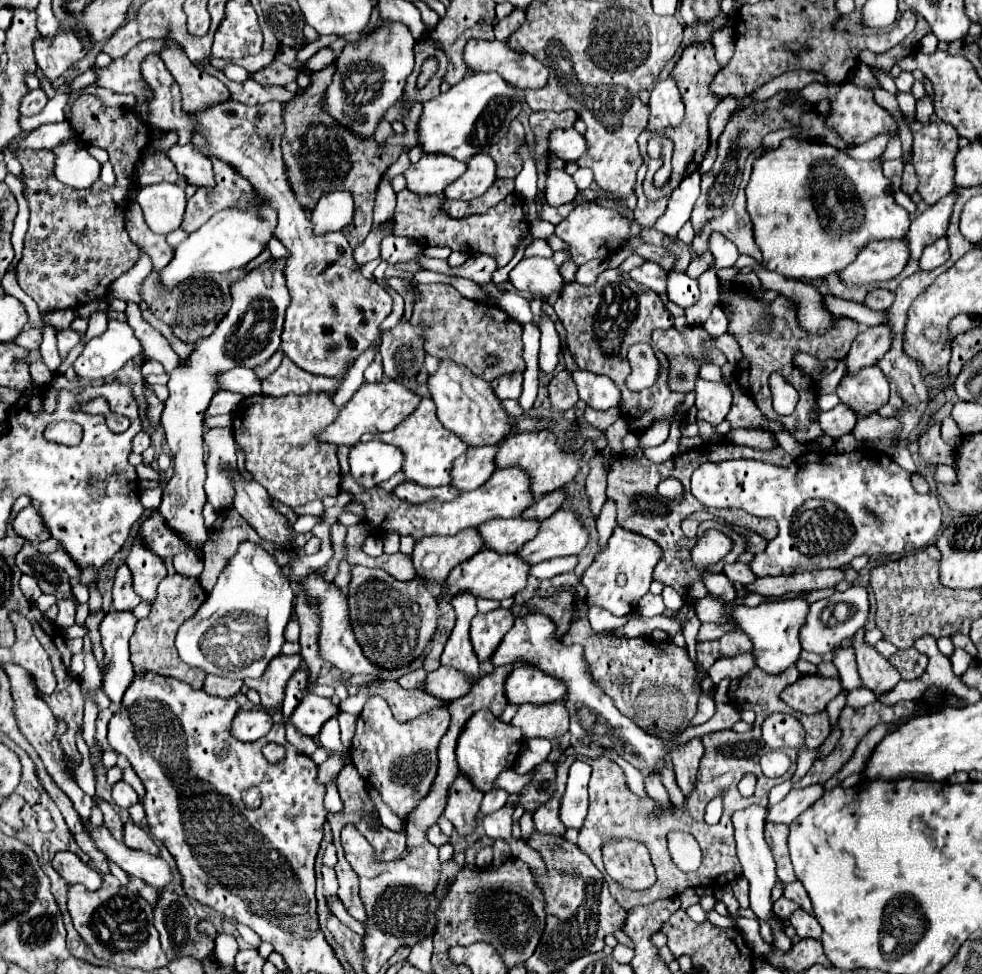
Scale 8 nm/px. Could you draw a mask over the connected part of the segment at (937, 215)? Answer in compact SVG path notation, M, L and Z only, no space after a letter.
M956 192L940 198L940 202L932 204L926 212L922 212L912 220L912 226L906 236L910 240L910 260L918 260L928 244L946 236L948 218L952 214L954 204L956 204Z

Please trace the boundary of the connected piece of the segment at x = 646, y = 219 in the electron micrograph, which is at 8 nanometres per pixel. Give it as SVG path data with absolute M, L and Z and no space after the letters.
M642 164L640 166L636 177L636 197L637 204L636 210L634 210L634 220L640 222L642 226L654 226L654 222L664 214L666 210L666 204L668 204L668 198L658 198L658 200L650 200L644 190L642 190L642 180L646 176L648 166Z

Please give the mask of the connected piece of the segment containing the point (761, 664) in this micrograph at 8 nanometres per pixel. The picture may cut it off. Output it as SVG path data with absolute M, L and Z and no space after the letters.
M704 572L704 582L706 588L710 590L710 594L722 598L722 602L726 606L732 608L732 618L738 622L738 626L748 634L748 638L752 640L752 656L754 662L760 670L764 670L766 674L780 674L784 672L788 666L792 666L798 656L800 656L800 642L798 642L798 630L806 618L808 612L808 604L804 600L782 600L782 602L770 602L770 604L760 604L760 606L744 606L736 600L736 588L732 584L732 580L728 580L724 574L710 574Z

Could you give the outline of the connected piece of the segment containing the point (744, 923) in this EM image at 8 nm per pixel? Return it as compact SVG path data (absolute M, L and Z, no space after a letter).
M738 916L736 919L739 932L748 947L752 950L753 955L766 955L772 952L772 945L766 943L759 934L759 923L757 919L750 919Z

